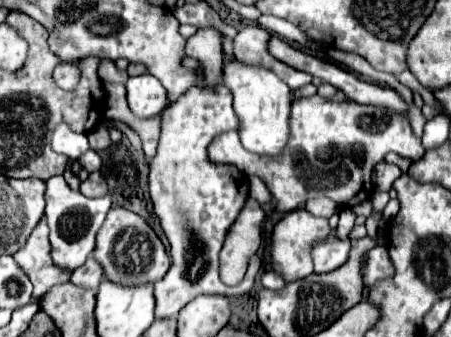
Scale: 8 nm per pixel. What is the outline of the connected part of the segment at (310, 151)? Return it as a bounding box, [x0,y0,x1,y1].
[208,90,424,213]

